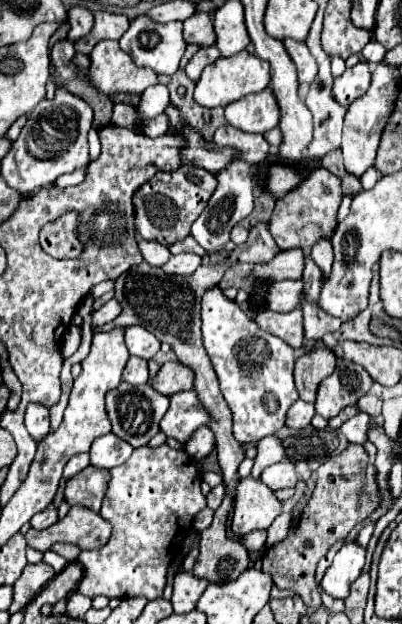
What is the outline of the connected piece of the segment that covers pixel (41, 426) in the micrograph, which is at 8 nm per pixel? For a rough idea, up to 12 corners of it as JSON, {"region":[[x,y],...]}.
{"region":[[42,403],[26,407],[26,429],[42,441],[50,429],[50,413]]}

